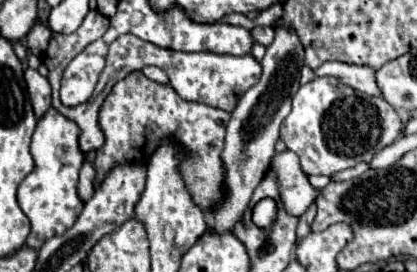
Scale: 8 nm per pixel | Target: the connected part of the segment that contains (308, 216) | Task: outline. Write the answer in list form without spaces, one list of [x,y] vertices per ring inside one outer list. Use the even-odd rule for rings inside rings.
[[[312,205],[302,217],[300,217],[300,223],[298,223],[298,231],[296,231],[296,241],[302,241],[302,237],[306,237],[310,233],[310,225],[314,221],[314,215],[316,215],[316,205]]]

